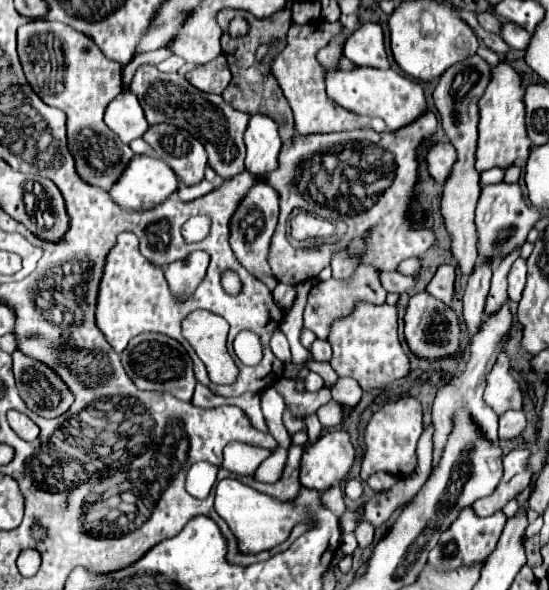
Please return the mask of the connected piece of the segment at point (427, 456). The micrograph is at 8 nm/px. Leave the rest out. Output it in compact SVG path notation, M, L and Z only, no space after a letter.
M433 424L425 426L419 444L417 444L417 468L413 470L413 474L407 478L401 478L397 484L393 484L389 490L377 492L367 504L365 504L365 514L361 520L371 522L375 528L379 528L381 524L385 524L389 520L389 516L401 508L405 502L409 502L417 490L421 488L421 484L425 484L429 472L431 472L431 462L433 462Z

